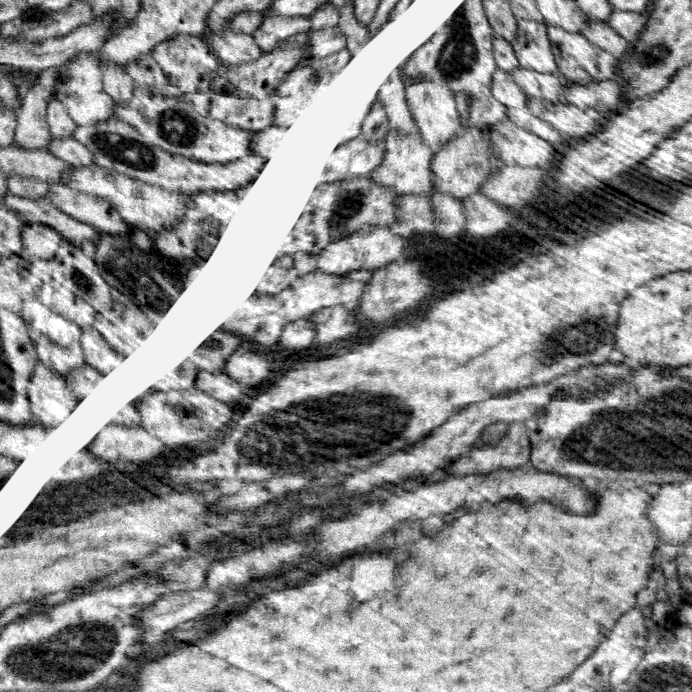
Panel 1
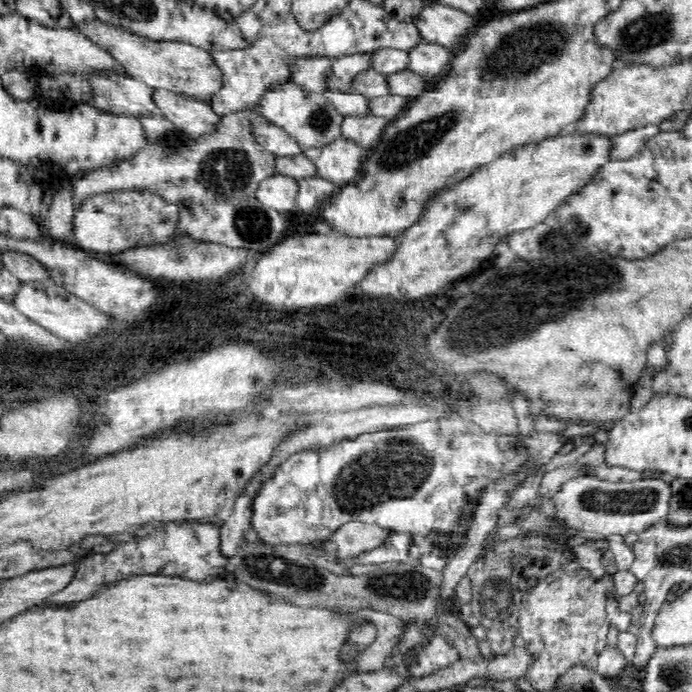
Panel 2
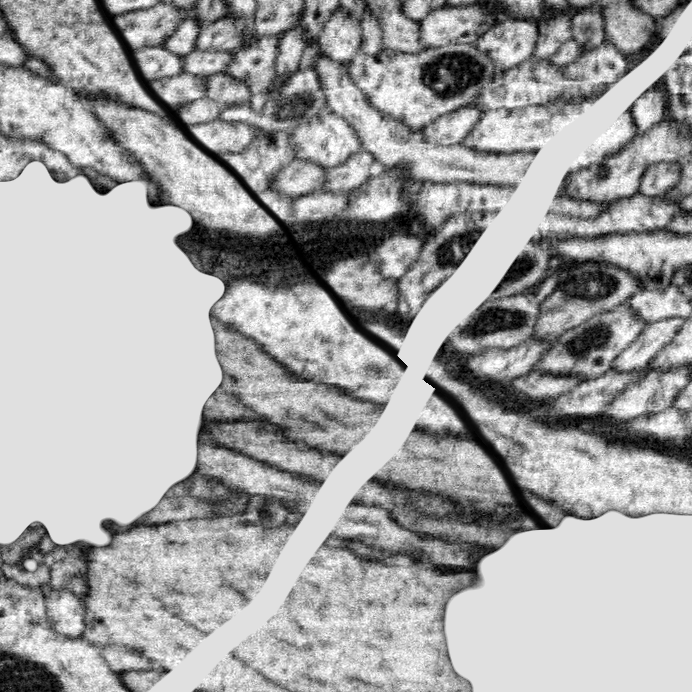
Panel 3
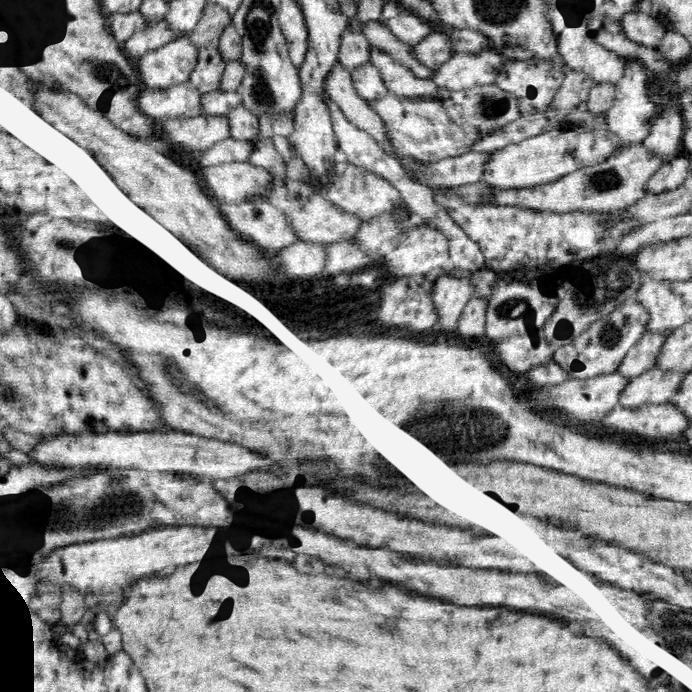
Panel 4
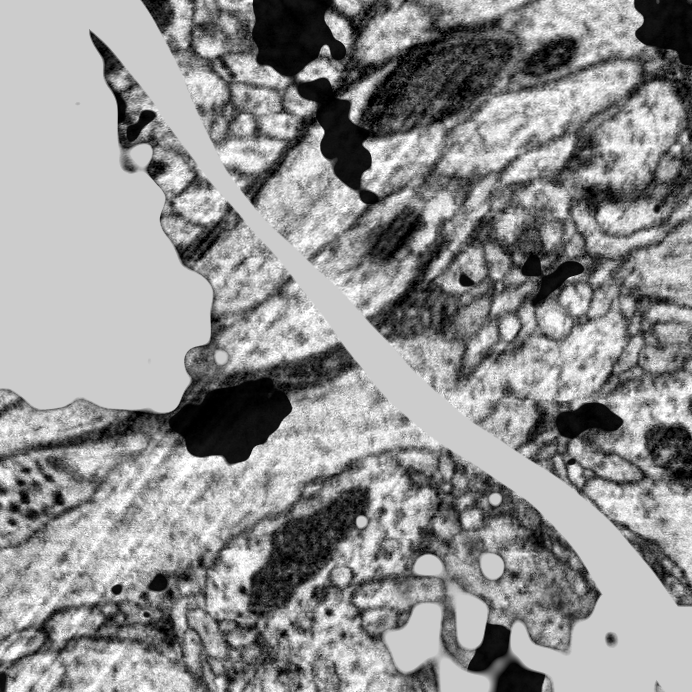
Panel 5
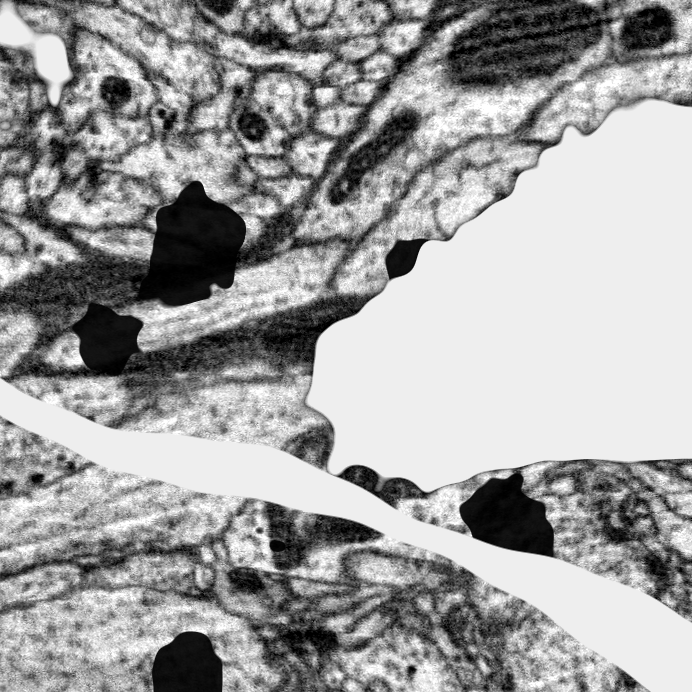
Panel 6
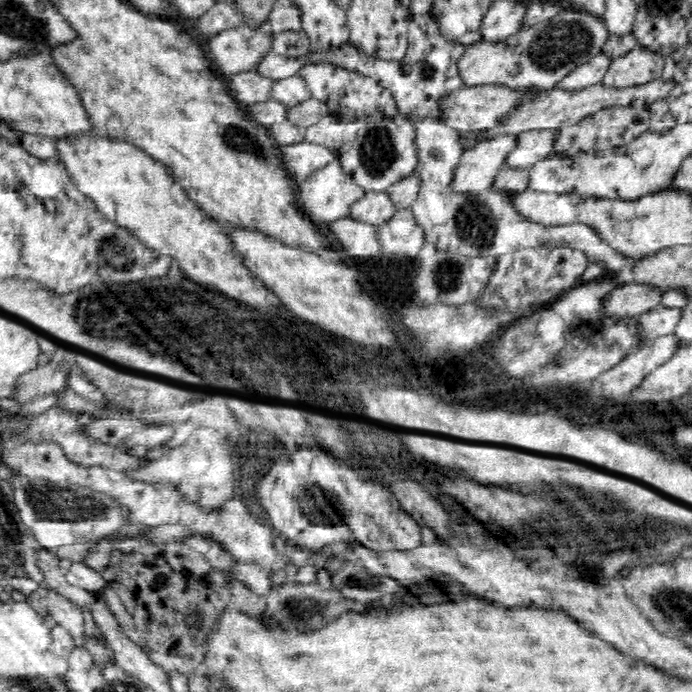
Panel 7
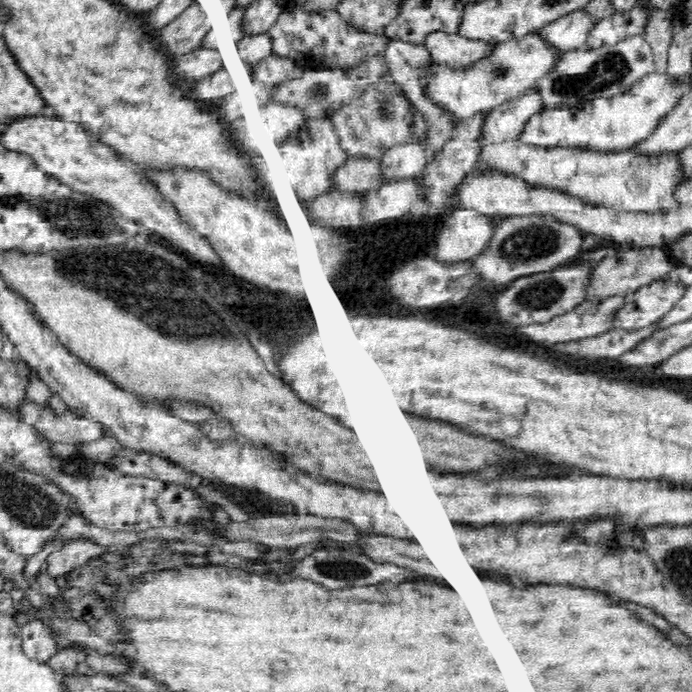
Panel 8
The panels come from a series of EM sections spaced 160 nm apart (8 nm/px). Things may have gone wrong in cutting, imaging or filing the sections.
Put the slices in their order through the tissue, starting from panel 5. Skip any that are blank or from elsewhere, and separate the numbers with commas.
5, 6, 2, 7, 8, 3, 4, 1

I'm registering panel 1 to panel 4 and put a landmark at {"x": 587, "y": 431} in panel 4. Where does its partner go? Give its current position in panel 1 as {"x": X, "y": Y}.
{"x": 149, "y": 445}

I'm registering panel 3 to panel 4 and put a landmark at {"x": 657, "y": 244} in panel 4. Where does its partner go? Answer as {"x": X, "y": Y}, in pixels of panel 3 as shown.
{"x": 629, "y": 252}

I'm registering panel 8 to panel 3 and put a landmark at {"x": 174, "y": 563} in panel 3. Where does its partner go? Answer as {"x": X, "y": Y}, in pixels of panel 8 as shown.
{"x": 162, "y": 589}

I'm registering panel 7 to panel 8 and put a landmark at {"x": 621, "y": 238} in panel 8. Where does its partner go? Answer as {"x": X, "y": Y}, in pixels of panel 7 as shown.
{"x": 596, "y": 275}

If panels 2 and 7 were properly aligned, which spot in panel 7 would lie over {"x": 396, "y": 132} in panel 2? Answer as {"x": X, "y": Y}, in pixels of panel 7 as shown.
{"x": 297, "y": 159}

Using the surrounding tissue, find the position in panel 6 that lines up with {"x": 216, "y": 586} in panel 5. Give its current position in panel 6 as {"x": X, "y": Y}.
{"x": 236, "y": 547}

